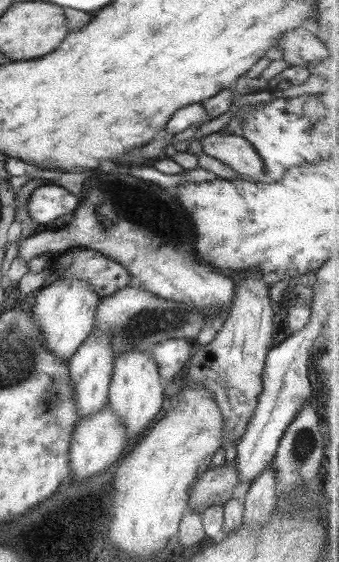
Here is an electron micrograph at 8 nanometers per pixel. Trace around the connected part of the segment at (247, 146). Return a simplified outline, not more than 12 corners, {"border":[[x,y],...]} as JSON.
{"border":[[203,136],[206,155],[260,182],[262,159],[244,136]]}

